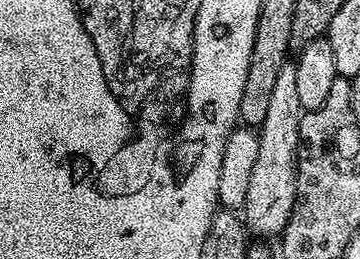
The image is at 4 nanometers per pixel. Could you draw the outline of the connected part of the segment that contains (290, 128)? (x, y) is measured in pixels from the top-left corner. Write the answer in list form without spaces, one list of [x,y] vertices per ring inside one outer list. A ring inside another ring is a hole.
[[[294,61],[283,63],[277,72],[276,86],[269,99],[268,114],[258,129],[258,150],[249,180],[248,195],[243,205],[244,225],[250,235],[282,235],[292,214],[296,198],[296,156],[299,154],[300,120],[303,111],[298,99],[297,72]]]

